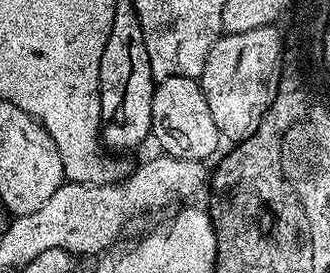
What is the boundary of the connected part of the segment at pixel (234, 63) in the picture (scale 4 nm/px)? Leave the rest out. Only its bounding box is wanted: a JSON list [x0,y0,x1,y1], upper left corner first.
[199,27,277,142]

